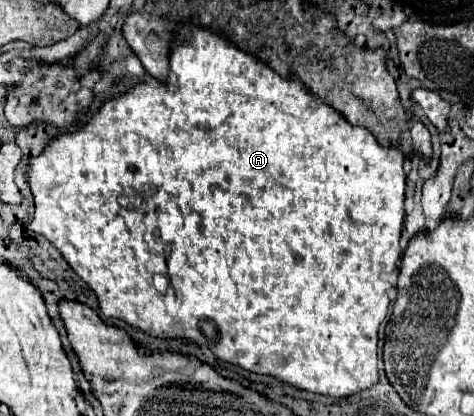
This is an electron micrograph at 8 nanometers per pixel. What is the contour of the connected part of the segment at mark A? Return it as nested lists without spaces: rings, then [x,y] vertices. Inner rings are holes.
[[[182,24],[182,28],[178,28],[176,36],[178,38],[174,38],[172,44],[170,44],[170,72],[168,72],[166,80],[158,80],[158,78],[146,74],[146,78],[142,82],[138,82],[136,86],[128,88],[128,92],[106,100],[100,106],[100,110],[96,114],[92,114],[92,118],[80,130],[60,132],[58,136],[50,138],[48,144],[44,146],[44,150],[42,150],[42,154],[28,162],[28,168],[26,168],[24,176],[26,176],[26,182],[32,190],[34,204],[36,204],[36,212],[34,212],[32,222],[28,224],[28,230],[32,230],[36,234],[42,234],[46,240],[50,240],[62,252],[64,260],[74,268],[74,272],[96,292],[98,302],[100,302],[100,310],[106,318],[120,318],[120,320],[124,320],[124,322],[128,322],[136,328],[142,328],[150,334],[154,334],[154,336],[160,336],[160,338],[182,338],[182,340],[206,344],[220,360],[226,360],[226,362],[236,364],[236,366],[240,366],[244,370],[250,370],[250,372],[270,374],[270,376],[274,376],[282,382],[288,382],[288,384],[292,384],[296,388],[302,388],[302,390],[308,390],[308,392],[340,398],[340,396],[350,396],[350,394],[356,394],[360,390],[370,388],[372,384],[378,382],[378,350],[376,350],[376,344],[378,344],[378,326],[386,318],[386,312],[388,312],[388,306],[390,306],[390,298],[388,298],[388,290],[392,288],[390,274],[396,270],[400,254],[402,254],[402,250],[398,246],[398,240],[400,240],[402,222],[404,222],[404,186],[406,186],[406,174],[404,174],[404,168],[402,168],[404,152],[398,152],[398,148],[392,148],[392,146],[380,146],[376,142],[376,138],[366,128],[352,126],[350,122],[344,120],[344,116],[338,110],[324,104],[324,100],[318,100],[318,96],[312,96],[306,90],[306,86],[302,84],[302,80],[298,80],[298,76],[294,76],[294,74],[290,74],[288,78],[280,76],[268,64],[262,64],[262,60],[258,60],[258,58],[250,56],[248,52],[244,52],[242,48],[234,46],[222,34],[202,30],[200,26],[194,26],[194,24],[188,24],[188,26]],[[156,272],[164,274],[170,282],[170,288],[166,290],[166,294],[160,294],[154,287],[153,276]]]

